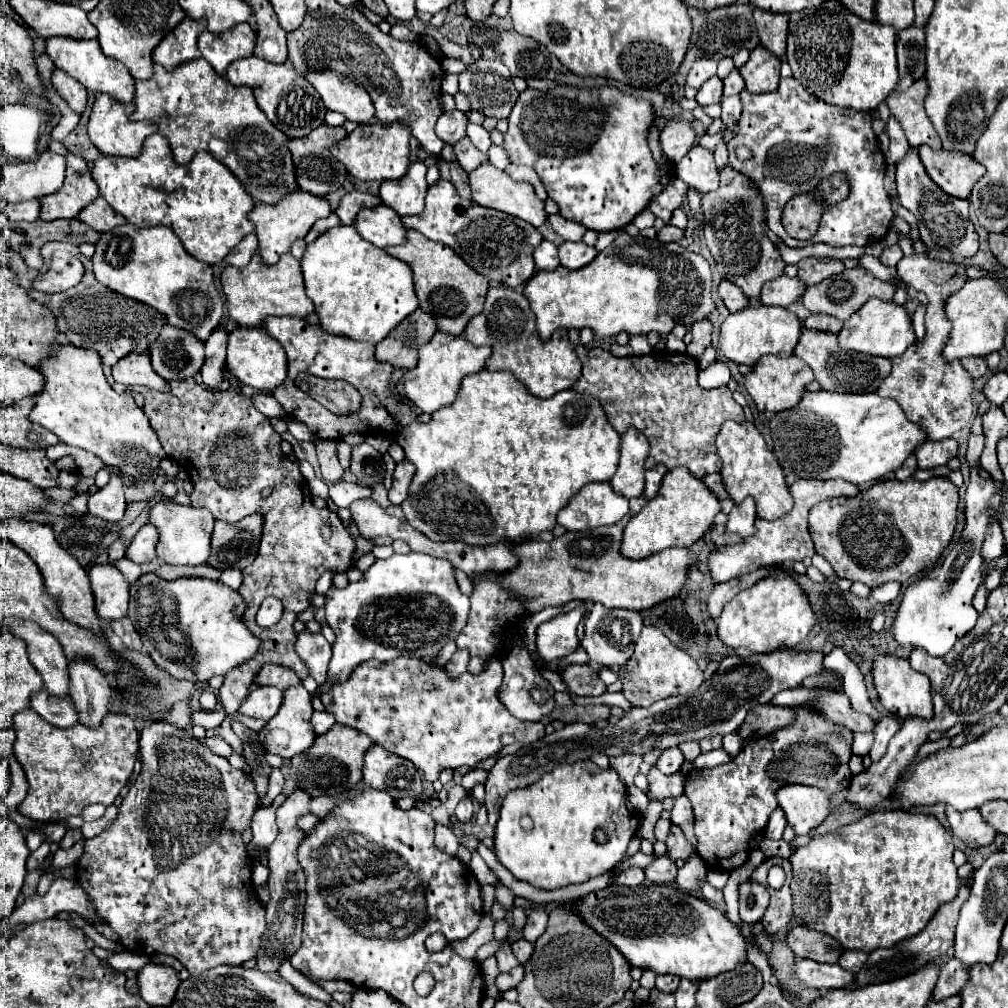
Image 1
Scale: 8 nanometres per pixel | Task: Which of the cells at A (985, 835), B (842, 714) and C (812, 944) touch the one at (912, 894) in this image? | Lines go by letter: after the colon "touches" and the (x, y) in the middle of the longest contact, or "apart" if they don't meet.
A: touches (952, 836)
B: apart
C: touches (819, 931)

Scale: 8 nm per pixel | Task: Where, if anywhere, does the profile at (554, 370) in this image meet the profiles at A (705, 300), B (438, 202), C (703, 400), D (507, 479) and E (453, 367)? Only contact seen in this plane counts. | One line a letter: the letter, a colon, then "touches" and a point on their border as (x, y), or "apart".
A: touches (536, 320)
B: touches (505, 286)
C: touches (580, 367)
D: touches (523, 384)
E: touches (478, 346)

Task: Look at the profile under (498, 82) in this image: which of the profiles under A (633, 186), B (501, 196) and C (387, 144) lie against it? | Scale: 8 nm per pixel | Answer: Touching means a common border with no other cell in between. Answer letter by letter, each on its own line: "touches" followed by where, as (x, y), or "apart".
A: touches (513, 105)
B: apart
C: apart

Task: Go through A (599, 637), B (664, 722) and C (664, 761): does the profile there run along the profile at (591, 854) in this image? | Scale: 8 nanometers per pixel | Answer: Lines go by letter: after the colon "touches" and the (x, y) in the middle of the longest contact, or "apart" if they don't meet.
A: apart
B: touches (534, 782)
C: apart

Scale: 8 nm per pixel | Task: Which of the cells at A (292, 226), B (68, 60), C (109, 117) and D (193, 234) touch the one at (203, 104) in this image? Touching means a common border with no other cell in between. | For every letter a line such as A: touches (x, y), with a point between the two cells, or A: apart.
A: touches (278, 200)
B: touches (134, 90)
C: touches (142, 119)
D: touches (172, 152)

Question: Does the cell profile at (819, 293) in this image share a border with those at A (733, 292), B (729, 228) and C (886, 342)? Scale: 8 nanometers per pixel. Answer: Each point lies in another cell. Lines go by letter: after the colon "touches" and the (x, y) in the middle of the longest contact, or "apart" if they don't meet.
A: apart
B: apart
C: touches (865, 302)

